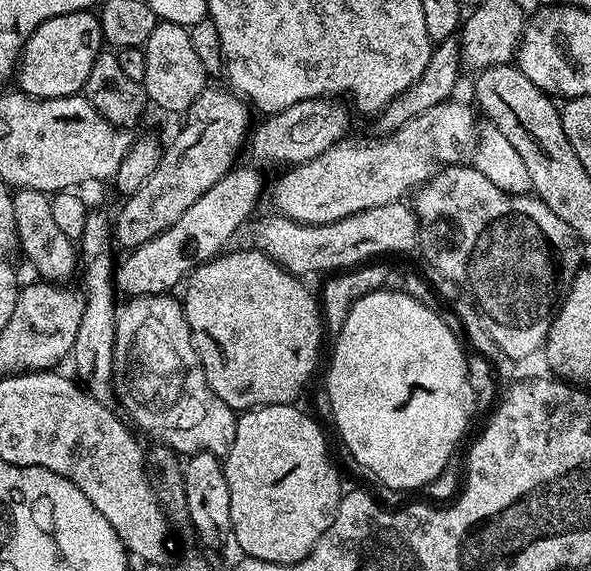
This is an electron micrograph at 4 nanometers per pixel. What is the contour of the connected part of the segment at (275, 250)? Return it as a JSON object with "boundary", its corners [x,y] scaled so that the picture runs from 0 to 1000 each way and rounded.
{"boundary":[[[680,350],[602,371],[552,396],[514,396],[491,382],[462,380],[443,382],[431,392],[428,429],[464,459],[472,459],[482,473],[506,483],[519,483],[530,473],[584,476],[645,454],[640,452],[645,445],[680,445],[711,424],[707,377],[699,359]]]}

